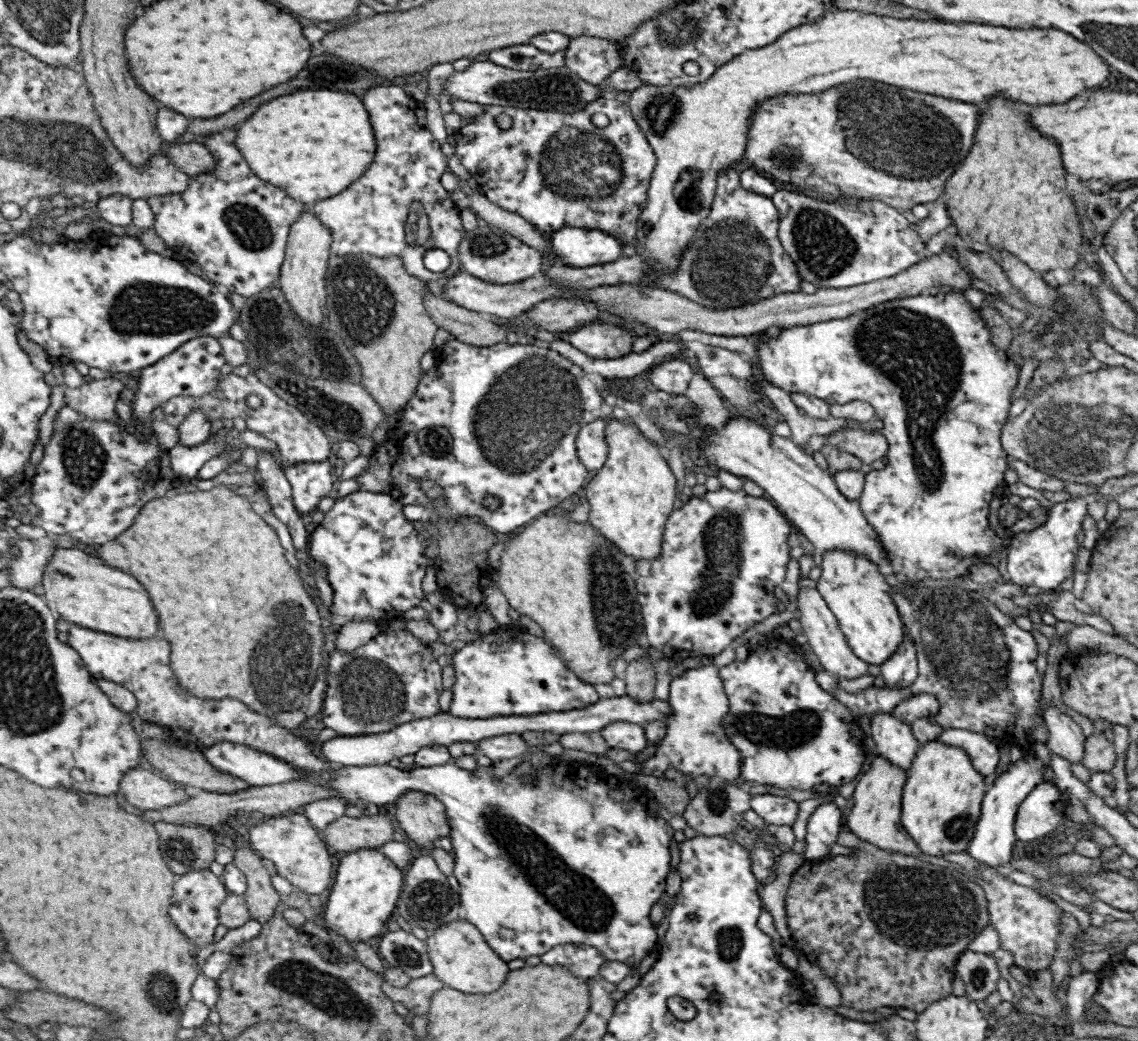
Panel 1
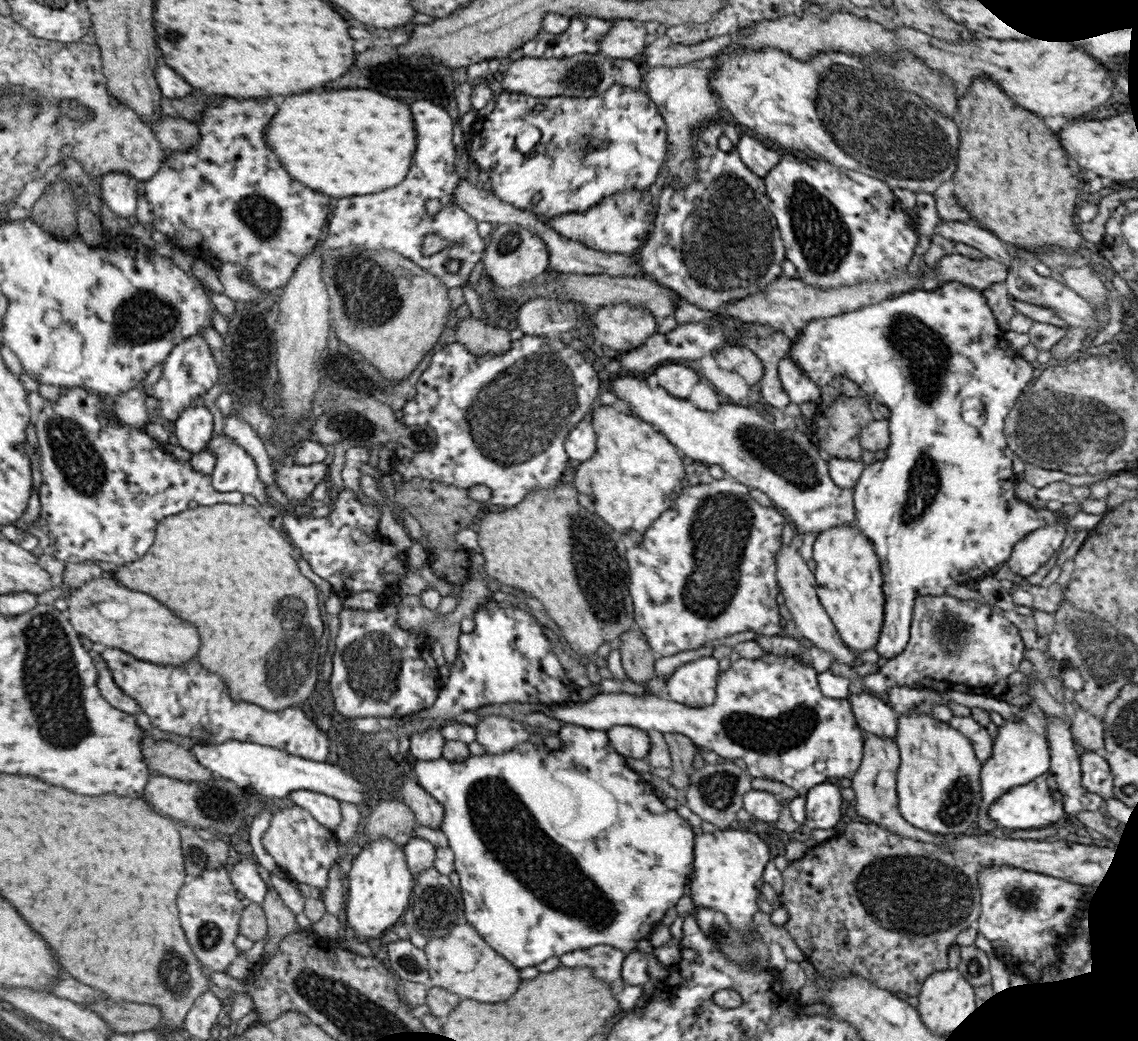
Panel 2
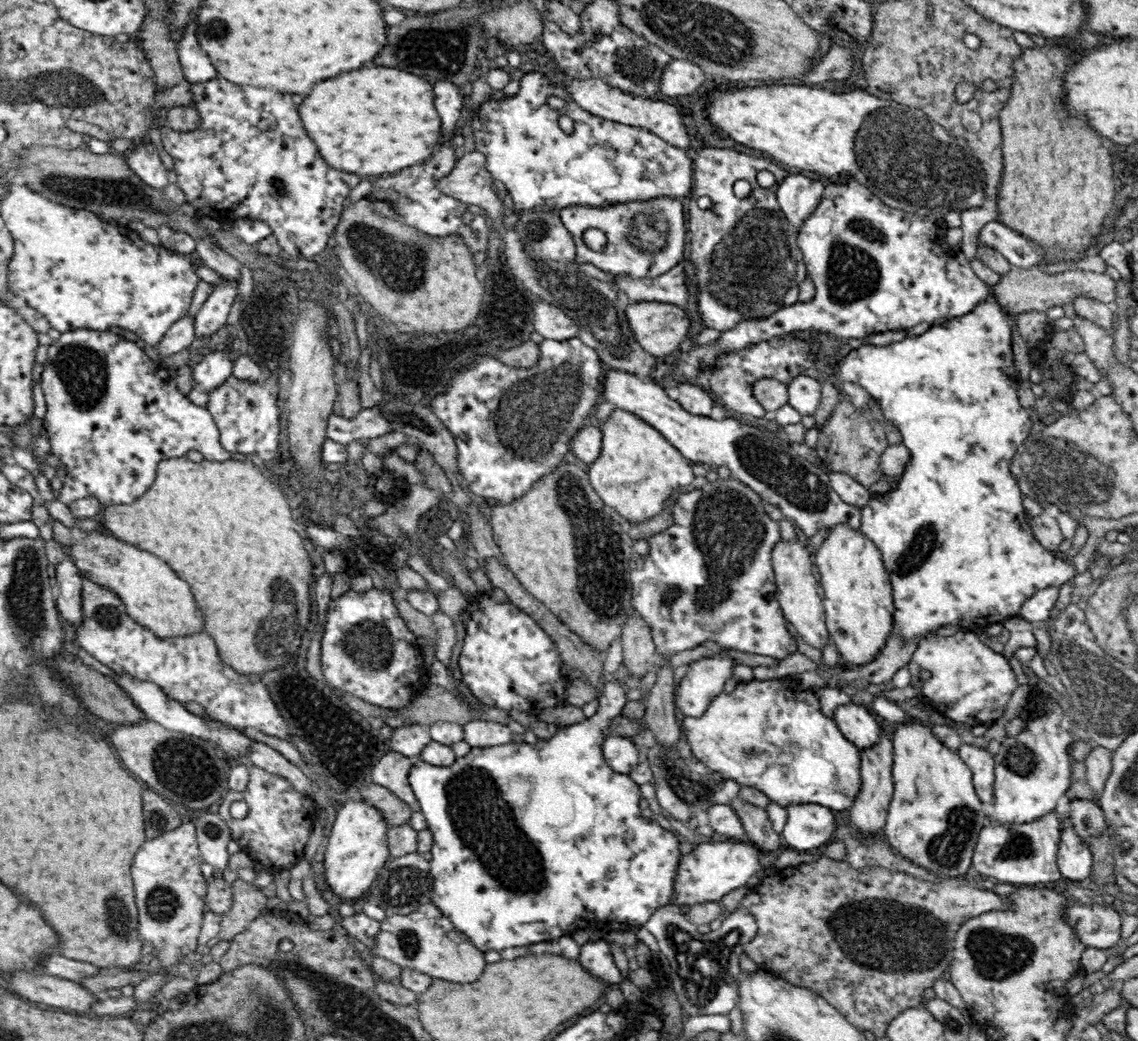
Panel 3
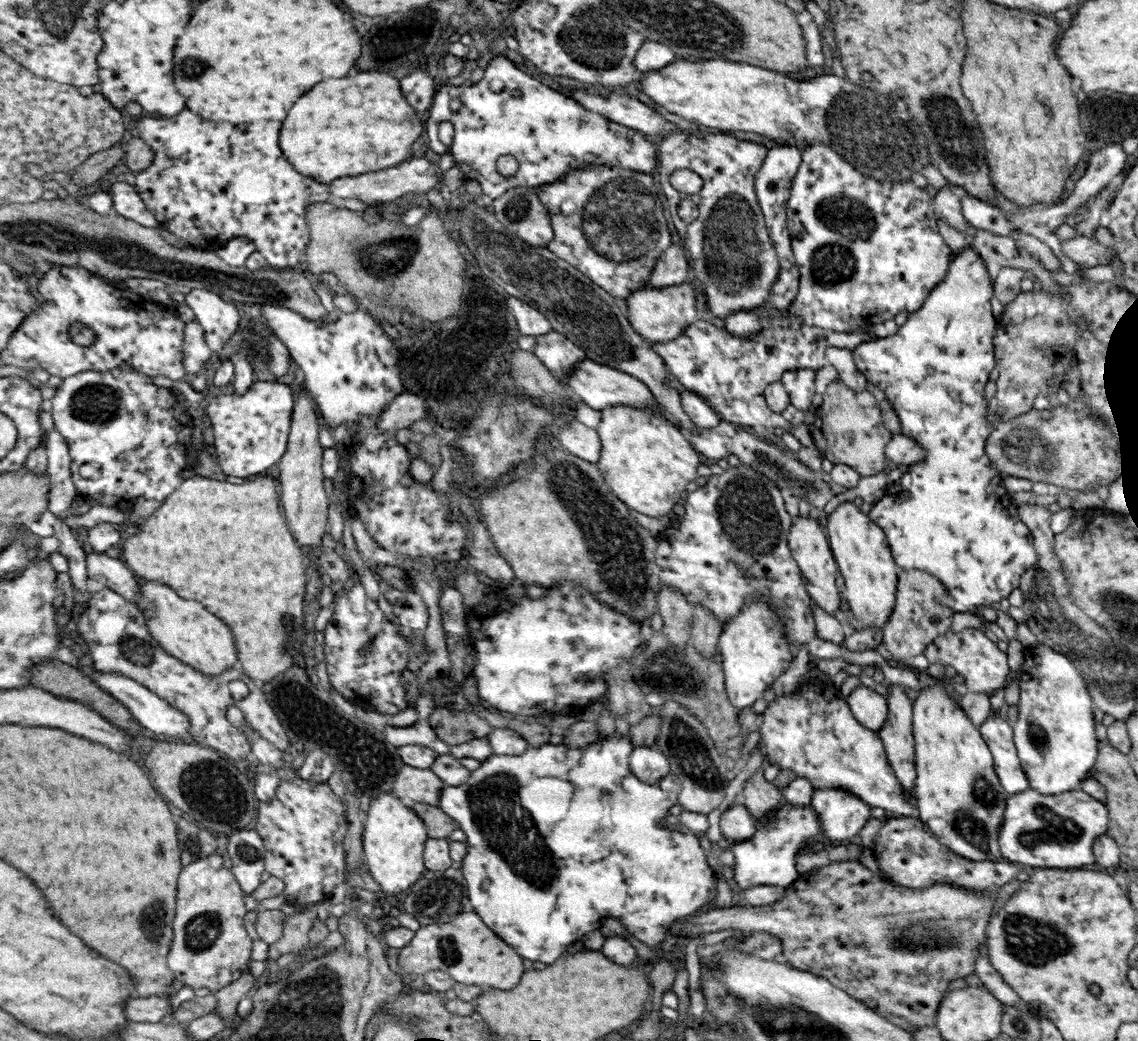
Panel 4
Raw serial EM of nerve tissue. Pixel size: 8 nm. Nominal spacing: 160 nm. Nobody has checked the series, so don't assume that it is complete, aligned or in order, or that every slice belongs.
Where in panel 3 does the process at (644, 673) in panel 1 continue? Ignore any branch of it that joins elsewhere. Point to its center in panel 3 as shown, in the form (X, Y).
(637, 648)

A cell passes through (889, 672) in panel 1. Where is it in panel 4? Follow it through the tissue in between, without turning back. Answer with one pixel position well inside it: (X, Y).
(952, 517)

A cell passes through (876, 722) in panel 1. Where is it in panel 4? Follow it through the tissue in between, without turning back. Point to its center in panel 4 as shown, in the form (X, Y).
(870, 709)

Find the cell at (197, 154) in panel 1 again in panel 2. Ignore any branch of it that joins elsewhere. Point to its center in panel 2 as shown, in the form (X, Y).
(175, 134)

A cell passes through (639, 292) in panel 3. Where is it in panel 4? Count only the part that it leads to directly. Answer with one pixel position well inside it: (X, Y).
(673, 266)

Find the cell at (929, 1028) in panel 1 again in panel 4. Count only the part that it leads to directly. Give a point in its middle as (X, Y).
(967, 1017)

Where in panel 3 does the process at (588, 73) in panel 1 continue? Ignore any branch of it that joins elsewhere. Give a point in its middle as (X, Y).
(679, 78)

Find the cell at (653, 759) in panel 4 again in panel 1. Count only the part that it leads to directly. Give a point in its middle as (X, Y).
(629, 737)

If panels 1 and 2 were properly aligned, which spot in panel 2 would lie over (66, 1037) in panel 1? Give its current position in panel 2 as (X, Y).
(83, 1036)

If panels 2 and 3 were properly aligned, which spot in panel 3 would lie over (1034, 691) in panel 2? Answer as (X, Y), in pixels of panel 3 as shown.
(1036, 737)

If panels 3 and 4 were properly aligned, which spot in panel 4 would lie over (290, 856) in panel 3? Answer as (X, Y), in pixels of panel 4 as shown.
(322, 872)

